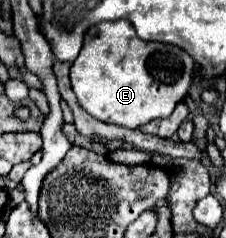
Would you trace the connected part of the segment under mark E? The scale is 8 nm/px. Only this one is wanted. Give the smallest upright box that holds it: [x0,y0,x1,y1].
[71,19,195,129]

